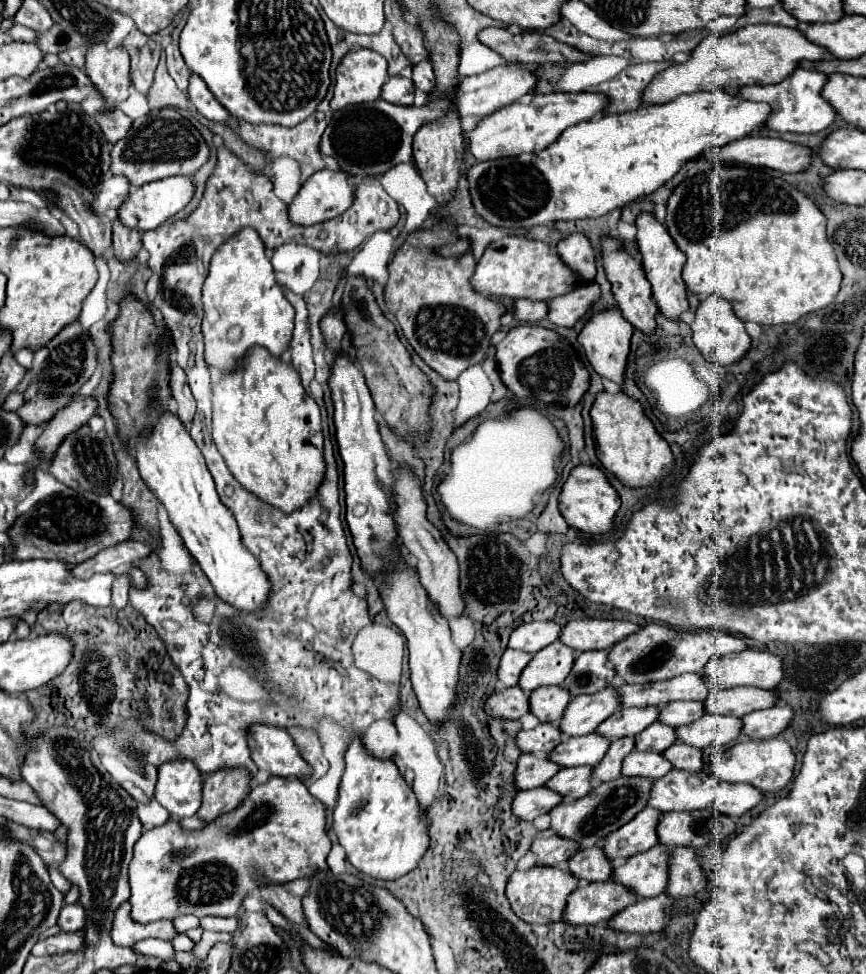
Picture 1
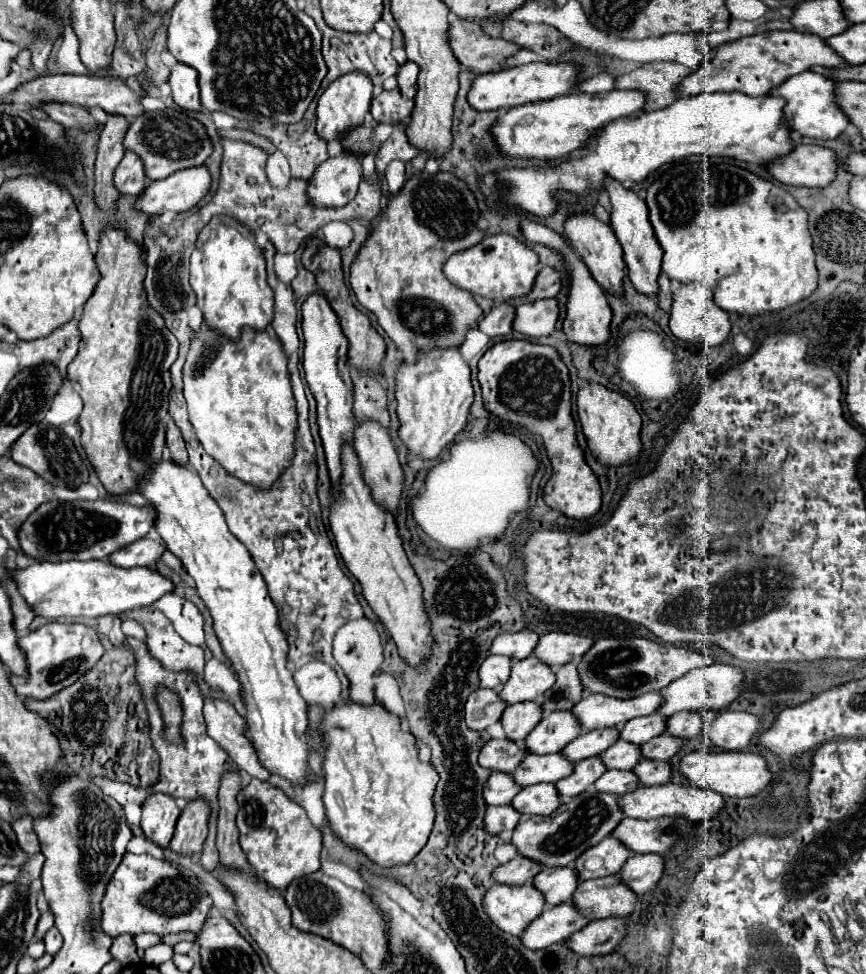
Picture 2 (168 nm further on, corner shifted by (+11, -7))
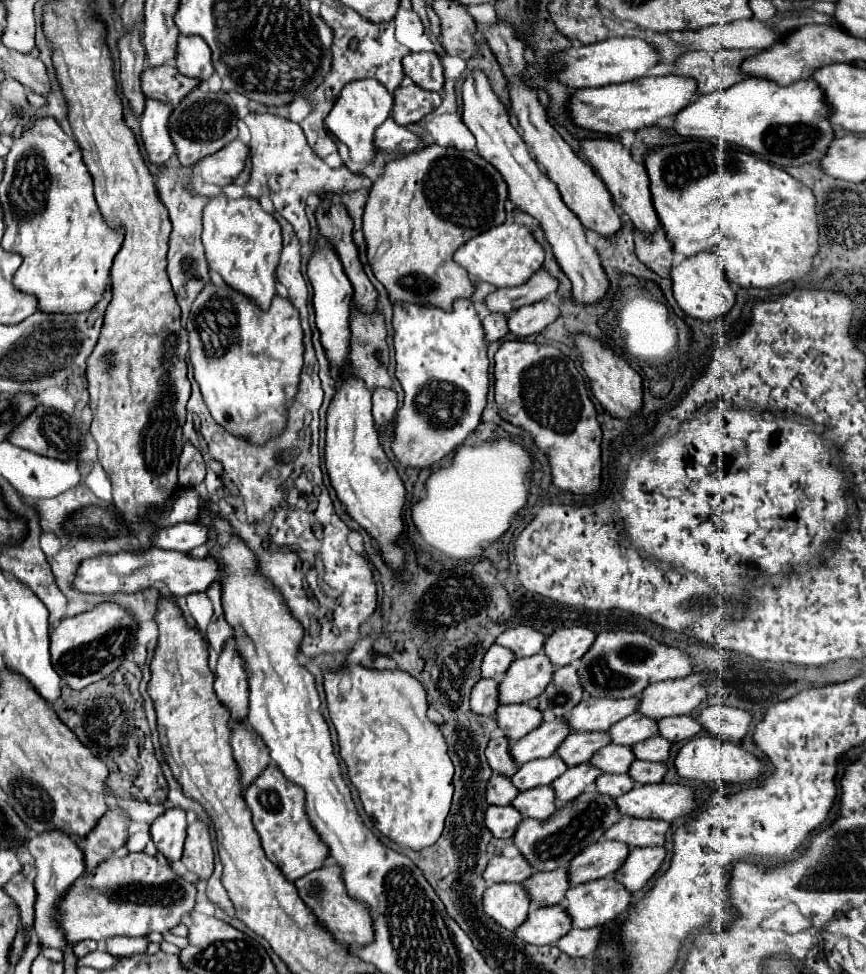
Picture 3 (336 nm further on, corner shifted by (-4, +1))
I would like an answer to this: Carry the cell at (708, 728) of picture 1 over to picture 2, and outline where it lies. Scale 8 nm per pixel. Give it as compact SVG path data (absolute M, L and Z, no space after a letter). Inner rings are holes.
M664 733L664 737L654 737L652 741L644 743L640 749L642 749L642 755L648 759L668 761L684 747L684 743L686 739L678 739L678 737L672 737L670 733Z

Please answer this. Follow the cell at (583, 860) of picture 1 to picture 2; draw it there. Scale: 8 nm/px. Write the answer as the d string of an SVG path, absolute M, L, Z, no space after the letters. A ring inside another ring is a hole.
M564 867L564 869L542 869L534 877L534 885L544 893L548 905L560 905L572 899L578 881L576 873L572 873L572 867Z

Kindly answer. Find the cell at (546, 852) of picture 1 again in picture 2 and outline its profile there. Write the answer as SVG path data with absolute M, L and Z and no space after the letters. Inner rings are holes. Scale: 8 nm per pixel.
M516 855L510 863L500 865L500 869L496 869L492 873L496 883L504 883L504 885L524 885L528 881L532 881L532 877L536 873L540 873L542 865L536 865L536 861L524 861L524 857Z

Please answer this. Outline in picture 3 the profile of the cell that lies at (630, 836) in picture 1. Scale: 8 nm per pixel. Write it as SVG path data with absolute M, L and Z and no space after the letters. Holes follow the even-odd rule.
M599 839L573 857L569 865L569 883L587 883L613 875L623 865L629 847L619 841Z

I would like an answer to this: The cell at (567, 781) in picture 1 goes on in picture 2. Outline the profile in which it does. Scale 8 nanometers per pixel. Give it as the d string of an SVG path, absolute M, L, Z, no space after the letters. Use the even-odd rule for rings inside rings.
M532 785L528 789L522 789L514 801L512 807L520 811L522 815L550 815L560 807L560 797L556 785Z

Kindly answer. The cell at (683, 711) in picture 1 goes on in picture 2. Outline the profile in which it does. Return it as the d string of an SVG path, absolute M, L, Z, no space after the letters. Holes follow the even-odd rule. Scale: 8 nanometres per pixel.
M660 713L636 717L636 719L632 719L624 725L620 737L626 739L626 741L632 741L636 745L644 745L652 737L658 737L666 731L666 719L668 717L660 717Z

